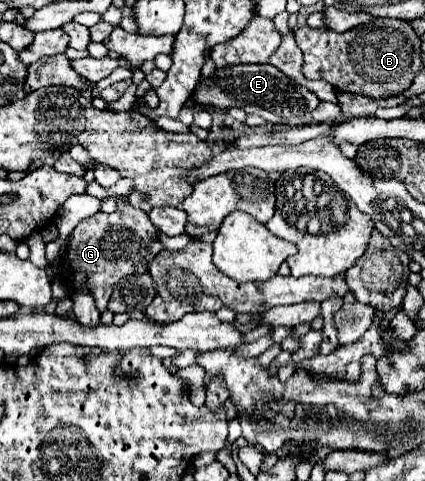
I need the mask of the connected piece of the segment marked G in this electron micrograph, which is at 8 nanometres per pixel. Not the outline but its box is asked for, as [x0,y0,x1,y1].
[59,198,165,312]

